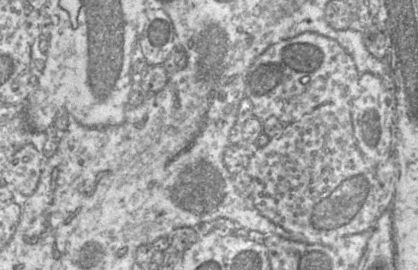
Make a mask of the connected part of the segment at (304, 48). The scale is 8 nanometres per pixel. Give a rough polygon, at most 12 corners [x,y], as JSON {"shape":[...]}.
{"shape":[[305,32],[254,60],[253,117],[291,124],[353,105],[359,76],[335,40]]}

